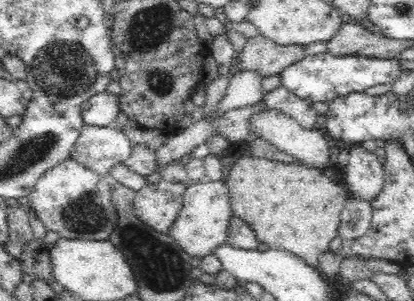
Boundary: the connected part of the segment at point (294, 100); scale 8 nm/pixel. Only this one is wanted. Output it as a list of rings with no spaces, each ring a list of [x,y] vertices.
[[[282,84],[269,91],[265,96],[264,103],[268,109],[285,112],[286,115],[298,121],[304,129],[315,129],[314,126],[320,113],[316,109],[312,109],[313,103],[292,94]]]

